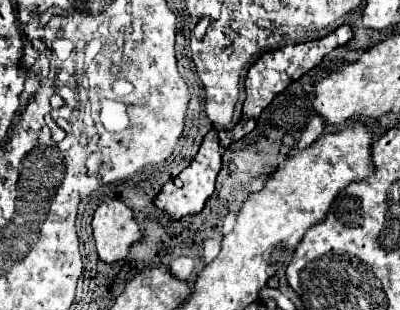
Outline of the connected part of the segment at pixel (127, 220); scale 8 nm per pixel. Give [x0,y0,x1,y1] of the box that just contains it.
[93,198,141,262]

